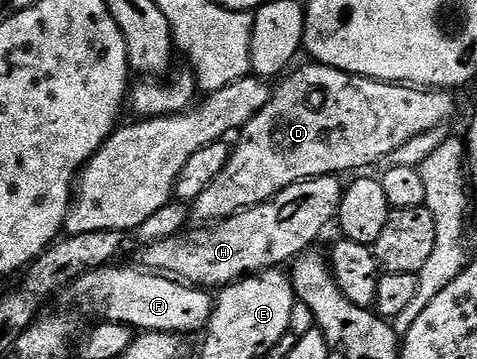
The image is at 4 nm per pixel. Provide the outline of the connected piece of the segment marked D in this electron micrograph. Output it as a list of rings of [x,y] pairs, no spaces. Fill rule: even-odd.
[[[308,62],[305,68],[298,68],[285,75],[279,81],[280,85],[275,85],[266,106],[262,106],[262,110],[250,118],[245,128],[239,129],[240,141],[236,148],[234,144],[229,151],[226,166],[222,166],[214,182],[210,182],[210,186],[206,186],[206,190],[202,190],[202,194],[191,205],[191,215],[195,219],[197,216],[201,225],[208,226],[246,208],[266,204],[282,190],[303,180],[313,180],[319,176],[339,177],[340,172],[356,172],[359,168],[368,168],[378,162],[380,164],[412,138],[434,130],[435,127],[447,125],[448,119],[456,112],[456,100],[452,97],[455,95],[448,90],[385,84],[383,80],[351,76],[349,72],[339,72],[315,62]]]

